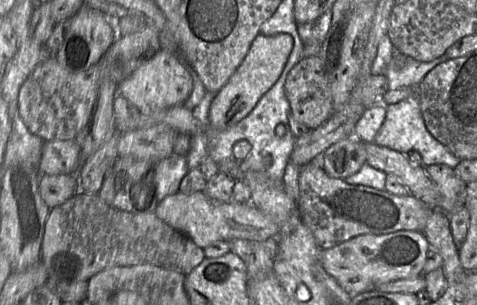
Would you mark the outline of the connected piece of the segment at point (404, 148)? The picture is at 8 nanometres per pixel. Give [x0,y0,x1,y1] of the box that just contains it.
[373,89,460,168]

